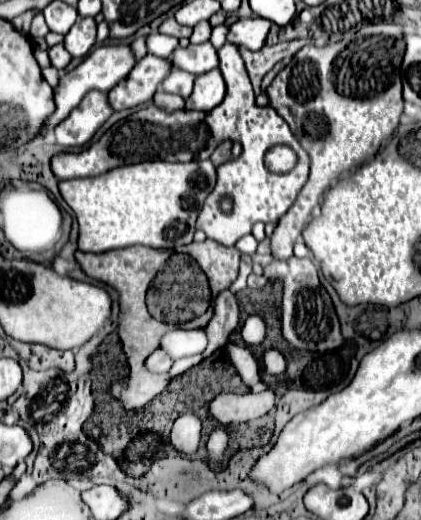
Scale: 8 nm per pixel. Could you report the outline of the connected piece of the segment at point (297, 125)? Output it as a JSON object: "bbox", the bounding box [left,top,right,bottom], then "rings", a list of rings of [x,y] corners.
{"bbox":[265,22,405,260],"rings":[[[391,22],[367,24],[355,32],[353,38],[345,38],[327,46],[305,46],[295,58],[275,76],[271,86],[265,90],[269,98],[269,106],[277,110],[277,114],[291,124],[293,134],[301,142],[301,146],[311,156],[311,172],[307,184],[301,188],[295,204],[279,218],[275,230],[271,234],[271,256],[275,260],[287,260],[293,256],[293,244],[301,236],[305,224],[309,222],[311,210],[321,202],[323,192],[329,188],[331,180],[335,180],[343,170],[351,170],[371,158],[381,142],[393,134],[399,124],[399,116],[403,112],[403,96],[401,96],[401,76],[399,66],[405,52],[403,28]]]}

